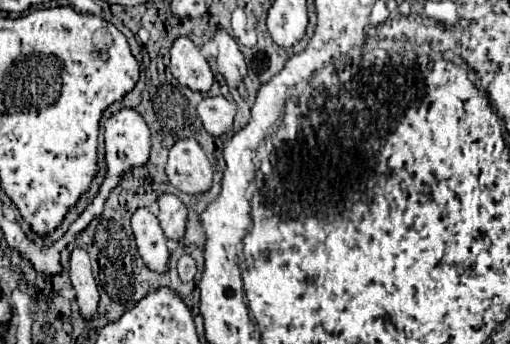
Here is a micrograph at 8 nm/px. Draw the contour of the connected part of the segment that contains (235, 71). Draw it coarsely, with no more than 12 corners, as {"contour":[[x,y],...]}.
{"contour":[[217,31],[219,73],[229,87],[247,75],[245,57],[227,31]]}

